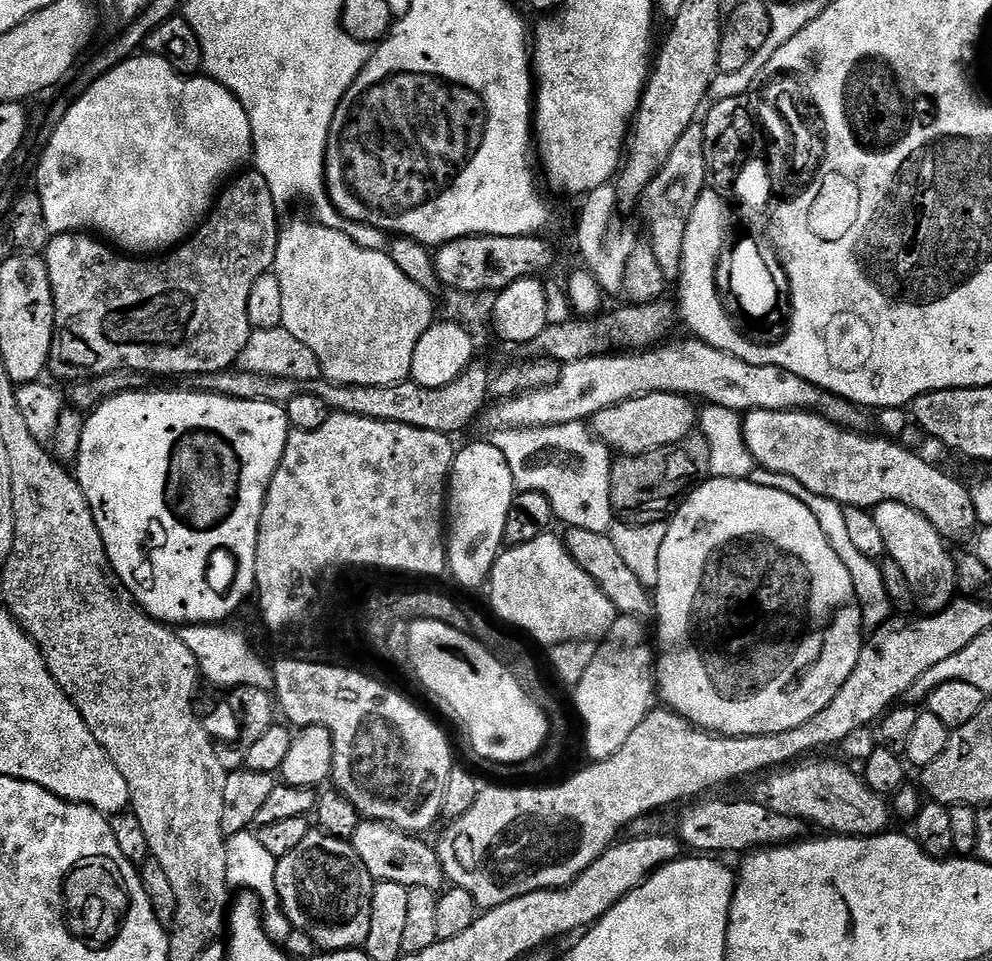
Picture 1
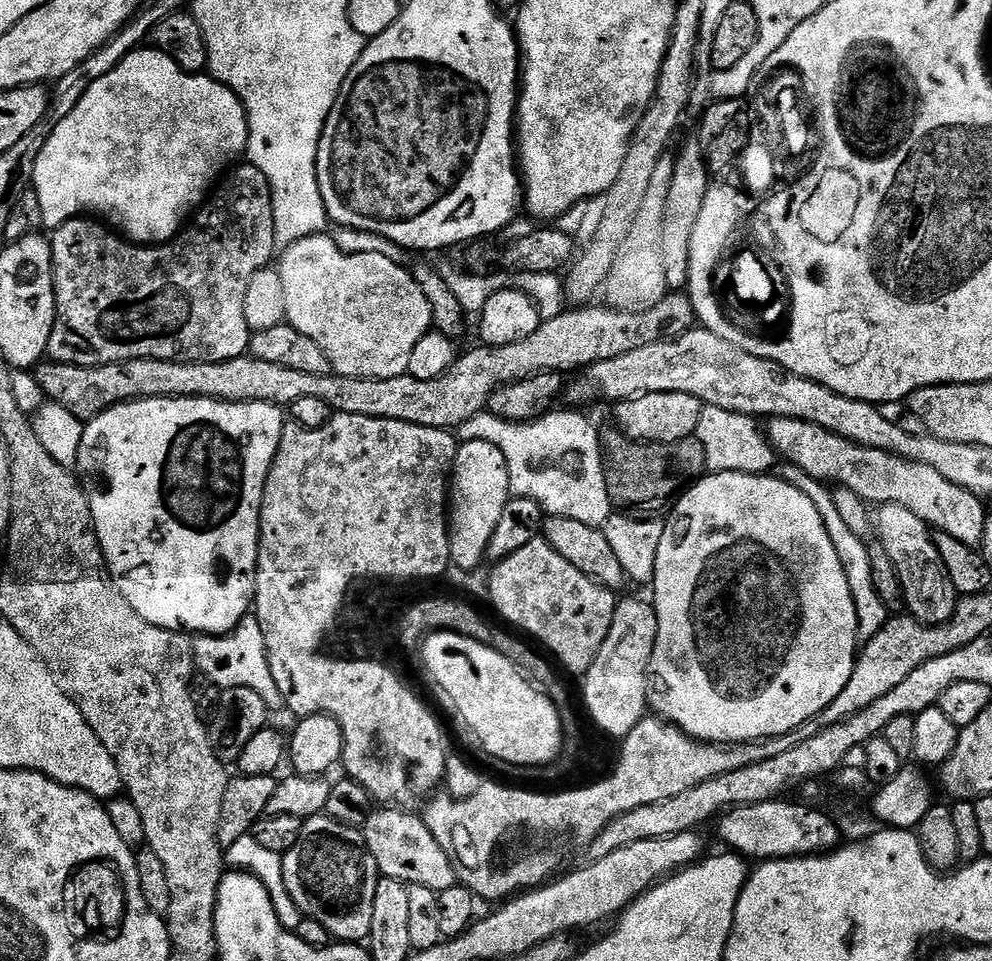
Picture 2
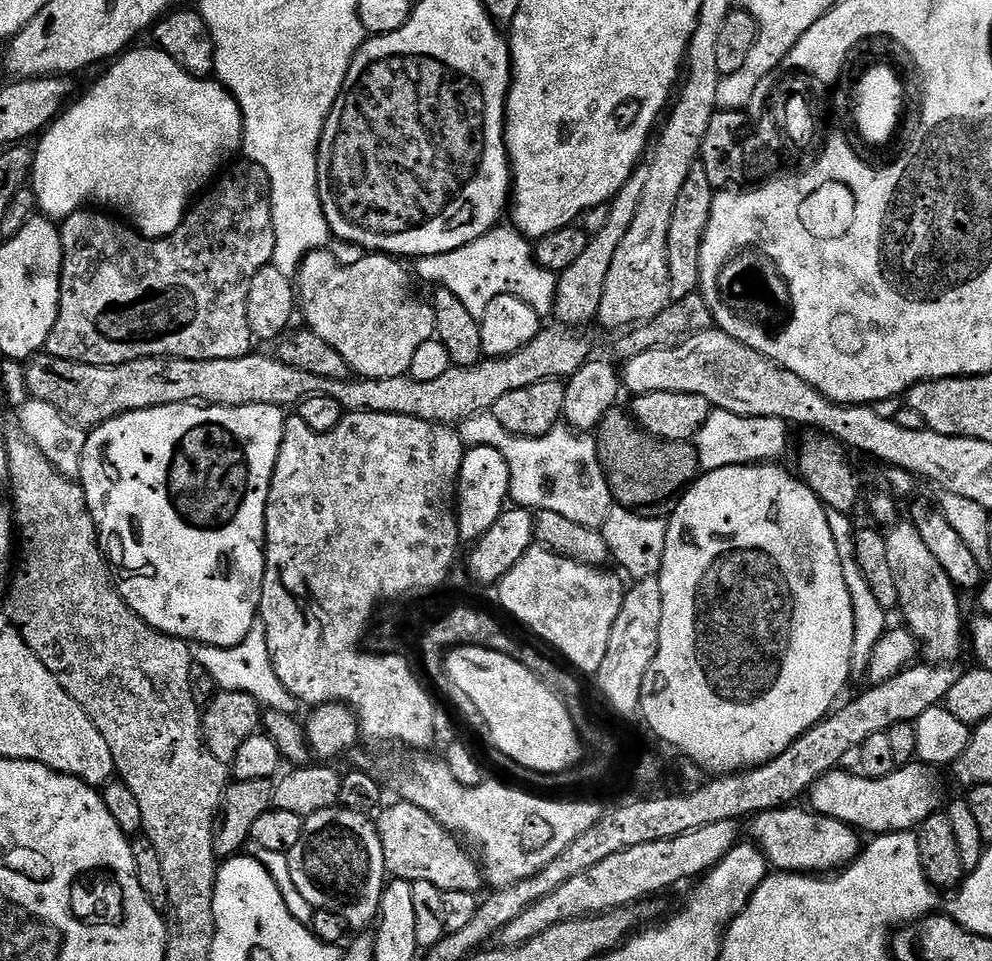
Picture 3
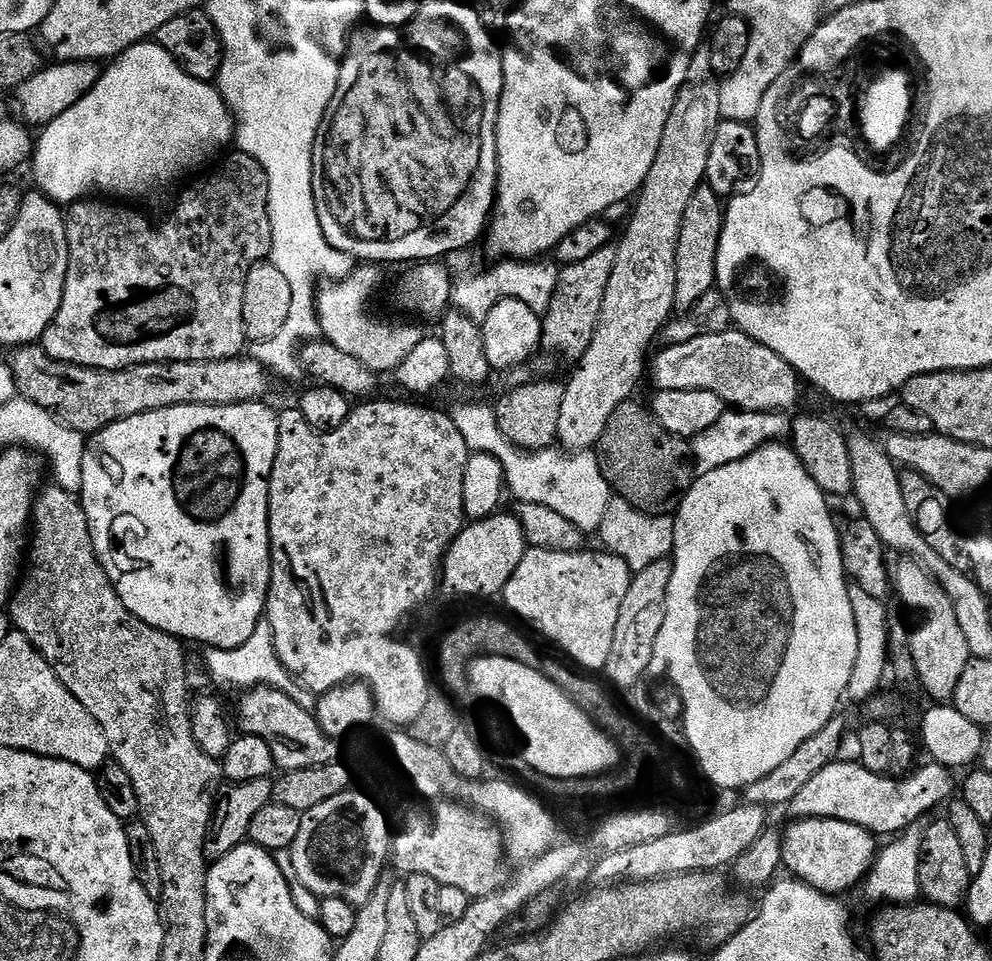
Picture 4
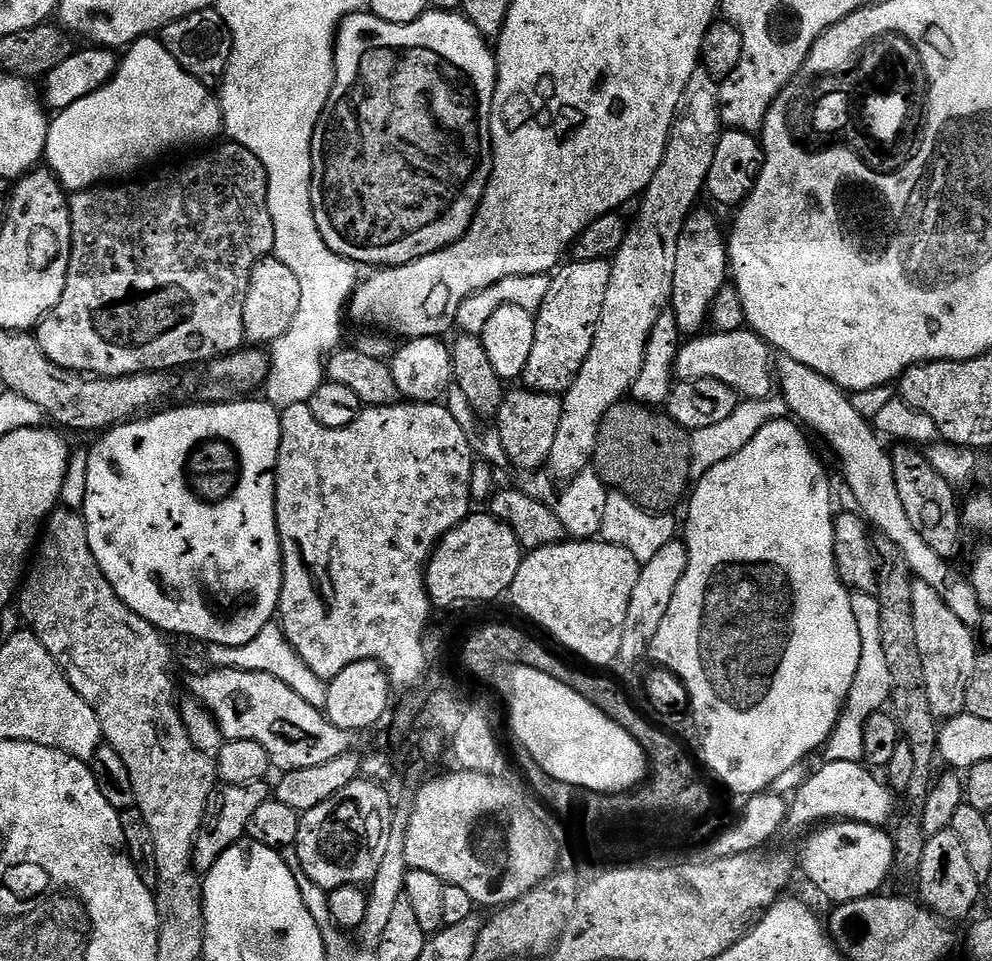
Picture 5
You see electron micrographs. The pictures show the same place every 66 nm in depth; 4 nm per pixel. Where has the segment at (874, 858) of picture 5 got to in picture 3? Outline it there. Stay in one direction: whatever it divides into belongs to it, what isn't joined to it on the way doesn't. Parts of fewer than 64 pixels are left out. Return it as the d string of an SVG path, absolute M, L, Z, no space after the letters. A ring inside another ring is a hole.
M800 807L775 808L751 817L751 843L763 852L773 869L782 872L832 874L848 867L862 851L861 833L851 824Z

